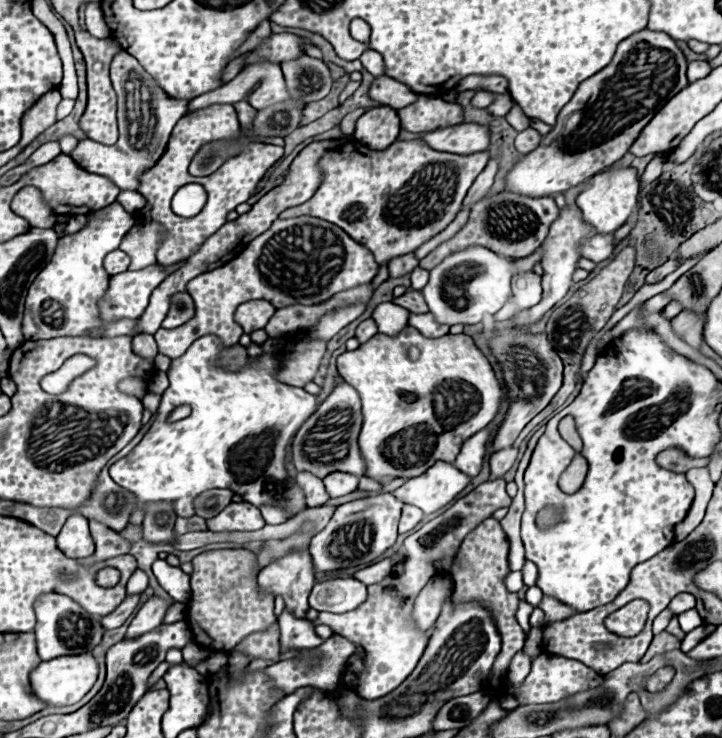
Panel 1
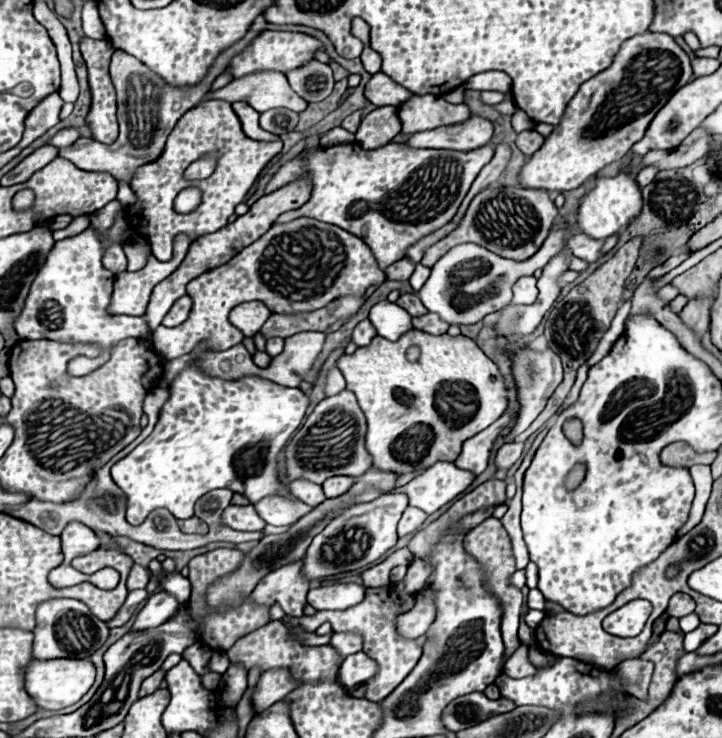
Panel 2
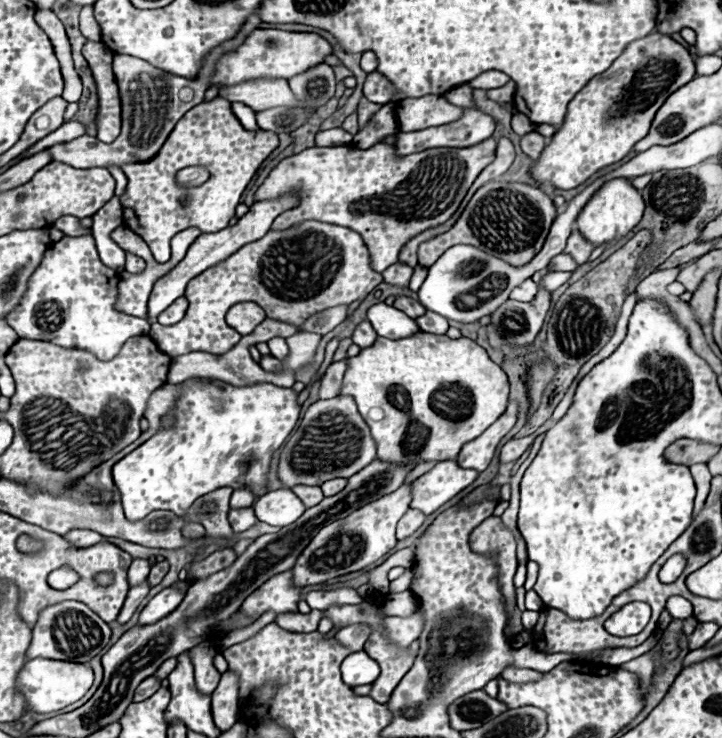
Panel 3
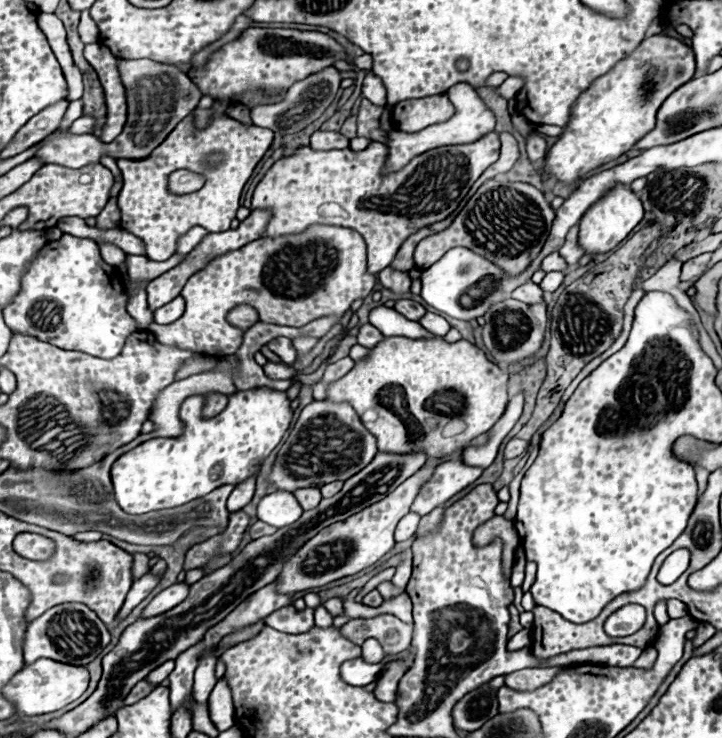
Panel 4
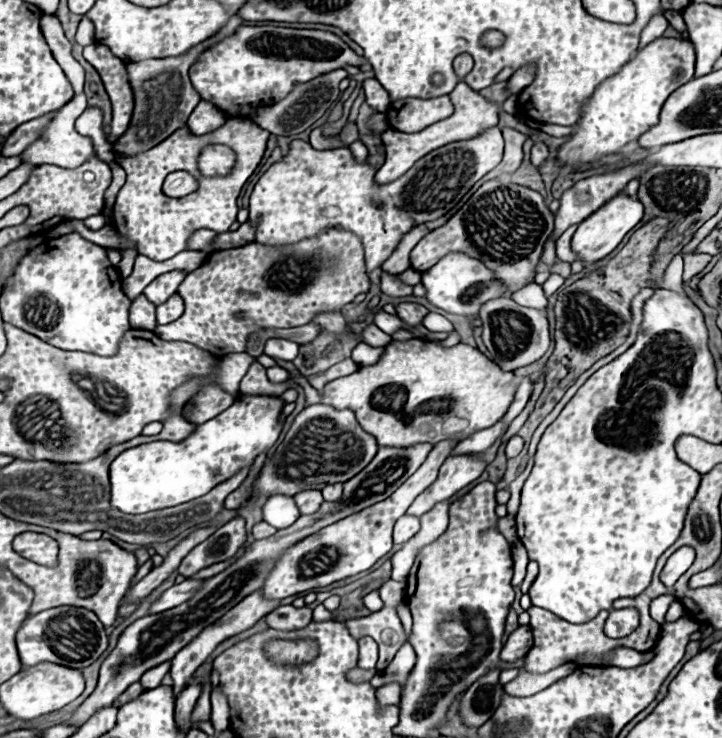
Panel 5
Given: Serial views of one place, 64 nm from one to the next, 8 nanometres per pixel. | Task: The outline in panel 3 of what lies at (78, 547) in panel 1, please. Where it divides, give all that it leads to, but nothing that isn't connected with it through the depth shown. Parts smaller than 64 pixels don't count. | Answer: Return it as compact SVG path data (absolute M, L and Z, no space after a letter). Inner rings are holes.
M70 530L70 534L66 534L64 538L76 548L88 548L88 546L94 546L104 540L102 534L96 534L90 530Z

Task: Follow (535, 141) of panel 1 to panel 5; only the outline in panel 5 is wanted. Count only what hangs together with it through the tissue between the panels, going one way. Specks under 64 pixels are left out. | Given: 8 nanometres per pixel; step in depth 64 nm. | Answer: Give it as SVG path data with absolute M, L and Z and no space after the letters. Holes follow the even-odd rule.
M536 142L532 146L532 164L534 166L542 166L546 160L548 160L548 148L546 148L546 144Z

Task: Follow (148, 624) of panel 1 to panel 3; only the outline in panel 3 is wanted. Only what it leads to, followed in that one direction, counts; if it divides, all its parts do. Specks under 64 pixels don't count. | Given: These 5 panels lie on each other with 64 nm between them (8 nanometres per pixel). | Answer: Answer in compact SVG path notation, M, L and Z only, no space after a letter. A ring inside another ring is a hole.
M166 588L162 592L158 592L140 612L140 620L138 624L152 624L160 618L164 618L166 614L170 614L184 598L184 592L178 588Z

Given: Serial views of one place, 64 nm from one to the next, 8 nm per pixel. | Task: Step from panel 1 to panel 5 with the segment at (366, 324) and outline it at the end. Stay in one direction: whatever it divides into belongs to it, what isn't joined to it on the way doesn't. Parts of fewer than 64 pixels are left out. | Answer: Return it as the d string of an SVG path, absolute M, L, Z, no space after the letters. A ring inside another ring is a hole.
M372 324L372 326L364 328L364 332L362 332L362 342L370 344L370 346L376 346L376 348L384 348L388 342L392 342L392 336L386 334L386 332L382 332L378 326Z

